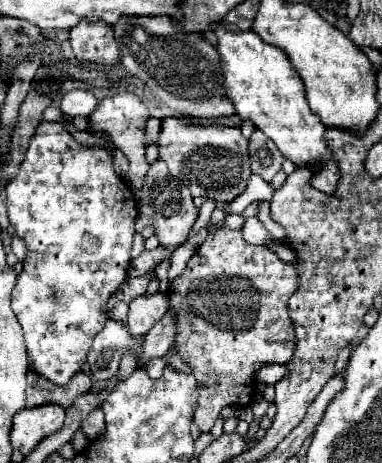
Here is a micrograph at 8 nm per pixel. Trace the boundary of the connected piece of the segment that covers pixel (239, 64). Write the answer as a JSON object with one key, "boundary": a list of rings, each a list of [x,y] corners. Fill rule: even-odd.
{"boundary":[[[213,21],[211,31],[217,35],[217,53],[221,57],[225,77],[225,95],[233,103],[235,113],[241,119],[253,121],[269,139],[273,139],[283,157],[291,159],[295,165],[321,163],[321,169],[311,179],[311,185],[325,193],[333,193],[339,181],[339,169],[323,137],[325,125],[313,111],[309,111],[305,87],[301,85],[297,73],[293,73],[285,53],[263,43],[257,33],[247,33],[221,21]]]}

